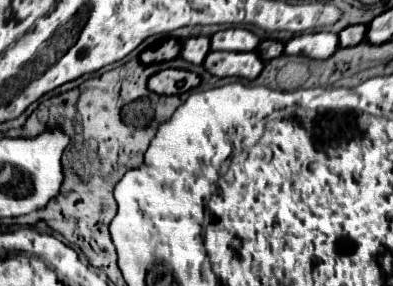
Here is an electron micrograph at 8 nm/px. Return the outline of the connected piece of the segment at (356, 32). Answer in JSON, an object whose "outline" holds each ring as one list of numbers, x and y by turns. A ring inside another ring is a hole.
{"outline":[[349,25,345,29,339,31,339,41,341,41,341,47,351,47,351,45,357,45,365,39,365,31,367,31,367,25]]}

